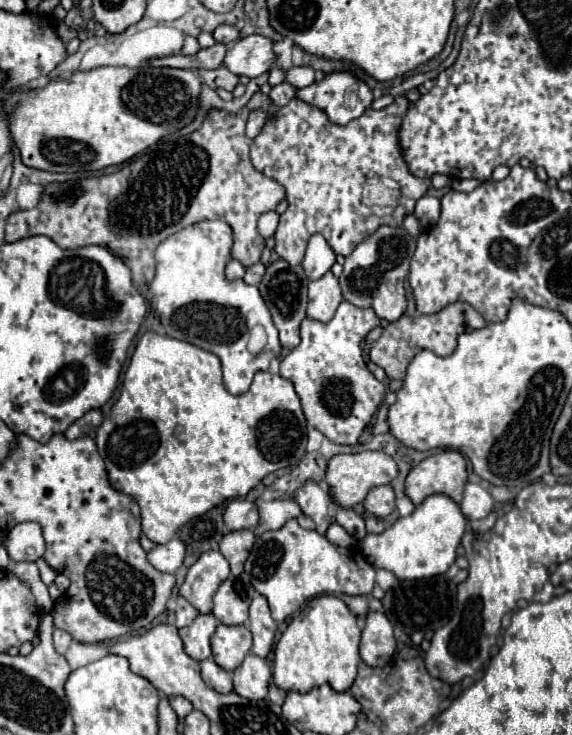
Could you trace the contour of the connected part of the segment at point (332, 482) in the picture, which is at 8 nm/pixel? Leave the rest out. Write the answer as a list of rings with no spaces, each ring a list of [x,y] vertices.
[[[362,451],[362,453],[332,457],[326,471],[326,483],[332,493],[332,499],[340,507],[354,507],[356,503],[362,503],[366,499],[370,489],[378,485],[390,485],[390,481],[396,479],[396,475],[398,475],[398,465],[396,461],[392,461],[392,457],[380,451]]]

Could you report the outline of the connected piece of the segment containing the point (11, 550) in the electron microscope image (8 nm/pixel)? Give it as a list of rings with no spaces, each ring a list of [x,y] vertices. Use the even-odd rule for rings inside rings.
[[[20,523],[12,527],[4,545],[12,561],[38,561],[44,555],[44,537],[36,523]]]

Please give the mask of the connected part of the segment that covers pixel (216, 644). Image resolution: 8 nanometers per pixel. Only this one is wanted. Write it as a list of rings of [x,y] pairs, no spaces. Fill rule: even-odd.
[[[220,623],[210,639],[210,645],[212,645],[214,661],[222,669],[232,671],[250,653],[252,635],[244,625],[222,625]]]

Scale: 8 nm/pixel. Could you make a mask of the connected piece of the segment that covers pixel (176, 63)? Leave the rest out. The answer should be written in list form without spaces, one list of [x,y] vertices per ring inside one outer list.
[[[216,43],[208,49],[200,49],[196,55],[170,55],[164,59],[154,59],[152,67],[180,67],[180,69],[218,69],[224,61],[226,47]]]

